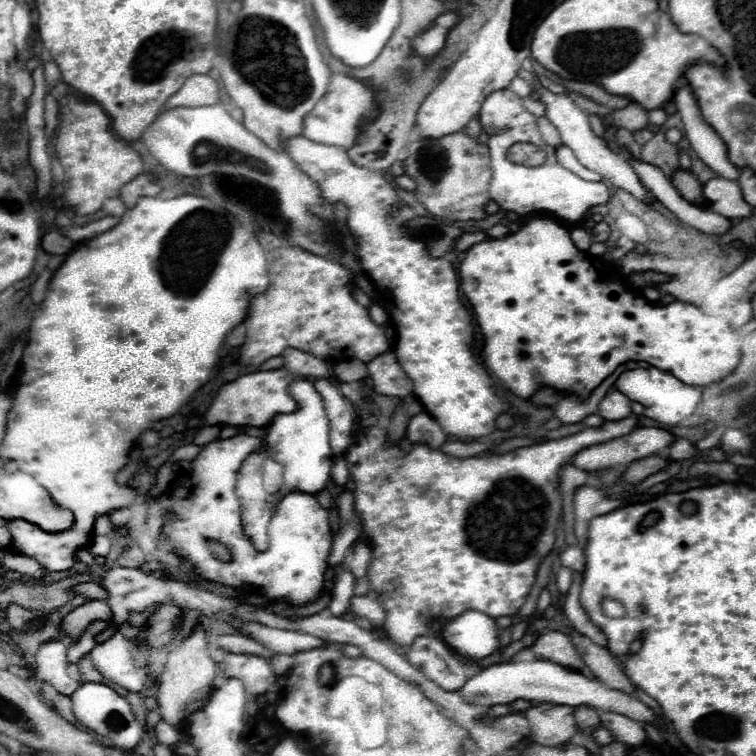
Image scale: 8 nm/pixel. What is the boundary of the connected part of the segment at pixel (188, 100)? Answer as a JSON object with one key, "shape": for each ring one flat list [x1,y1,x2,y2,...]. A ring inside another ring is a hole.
{"shape":[[190,76,184,86,170,96,170,100,164,104,164,110,170,108,198,108,198,106,208,106,220,102,220,90,218,82,210,76]]}

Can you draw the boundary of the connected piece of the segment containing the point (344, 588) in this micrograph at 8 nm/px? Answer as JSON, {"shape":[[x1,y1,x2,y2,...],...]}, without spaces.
{"shape":[[342,566,336,568,334,588,332,588,332,600,328,604,328,612,332,616,344,616,344,612,348,610,350,598,354,596,354,582,356,582,356,578,352,576,352,572,344,570]]}

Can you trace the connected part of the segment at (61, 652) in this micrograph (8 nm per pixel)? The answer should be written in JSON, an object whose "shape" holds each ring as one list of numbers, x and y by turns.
{"shape":[[62,642,40,646,36,652,36,680,52,684,64,696,70,696,80,686,66,672,66,646]]}

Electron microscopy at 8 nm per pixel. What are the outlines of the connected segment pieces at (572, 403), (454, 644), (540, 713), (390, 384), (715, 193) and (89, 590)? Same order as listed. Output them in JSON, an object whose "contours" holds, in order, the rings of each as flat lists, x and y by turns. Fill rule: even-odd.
{"contours":[[[598,386,588,400,580,400,574,394,564,396,556,408,554,408,554,416,564,422,564,424,574,424,574,422,582,422,586,416,594,414,598,410,600,400,606,396,606,392,602,392,602,386]],[[470,610,460,614,446,624,442,636,452,650,472,660,488,658,500,648,498,624,492,616,486,616,484,612]],[[538,704,526,712,532,740,542,746,562,746,576,734,574,708,556,704]],[[386,352,368,364,374,392,382,396,408,396,412,392,410,378,402,372,396,354]],[[712,178,704,184,704,196,710,202,710,210,730,220,746,218,752,214,752,206,744,202,738,182,726,178]],[[86,582,86,584,78,584,76,588,74,588,78,594,84,594,86,598,90,598,90,600,104,600,106,598,106,590,100,586,100,584,96,584,96,582]]]}

